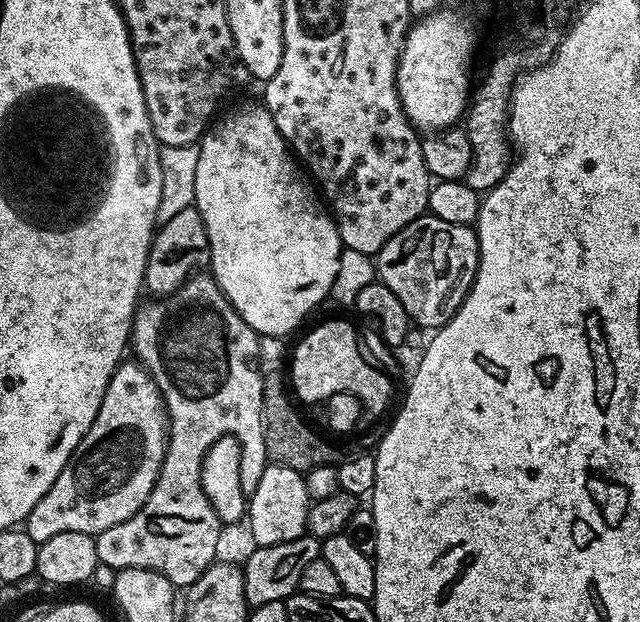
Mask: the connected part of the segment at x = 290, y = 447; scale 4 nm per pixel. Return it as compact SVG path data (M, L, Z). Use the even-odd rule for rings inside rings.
M266 359L260 363L260 374L264 377L262 430L264 430L264 451L268 454L267 462L278 467L289 467L301 473L339 464L342 452L336 447L331 447L322 436L315 435L311 425L296 412L297 404L290 398L290 391L286 386L285 364L283 367L276 359Z

